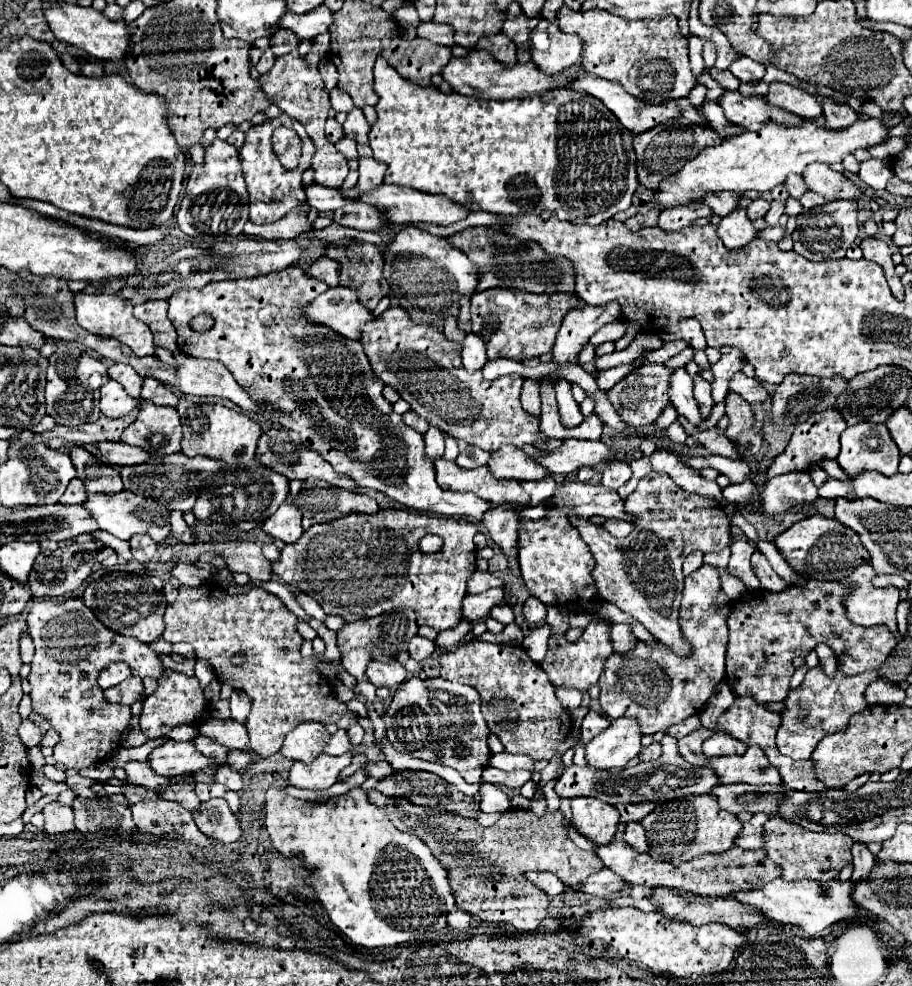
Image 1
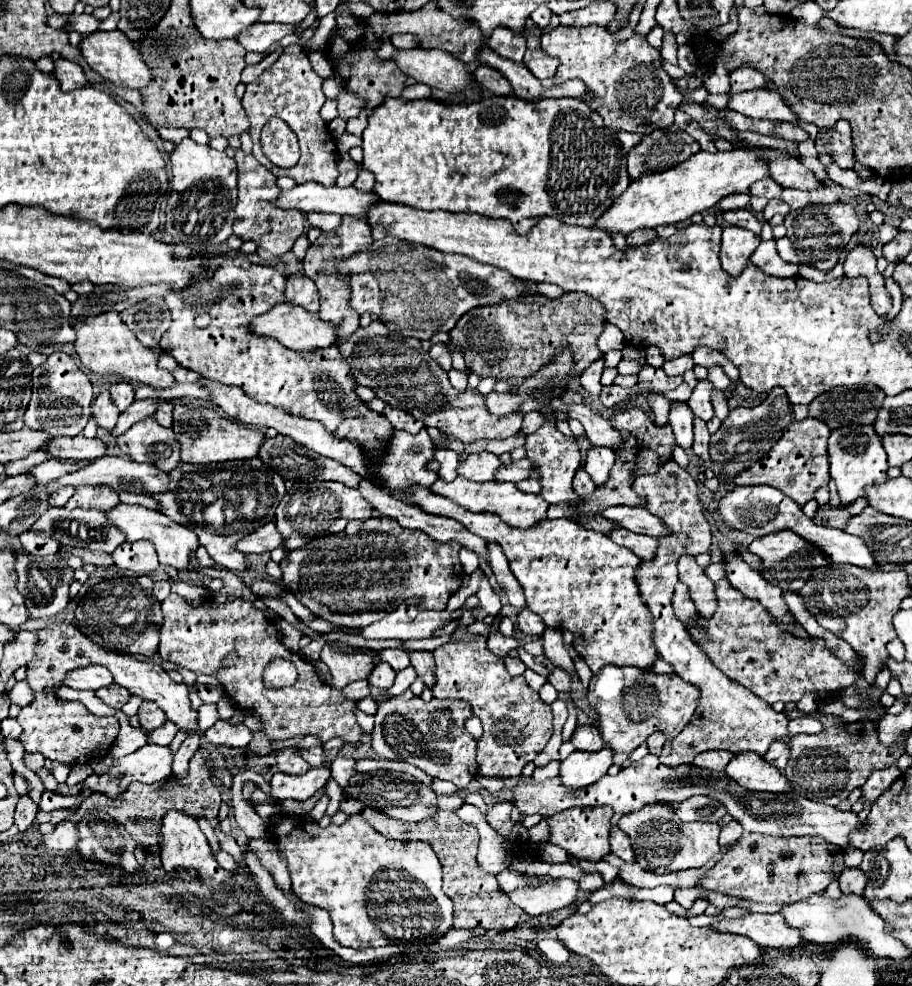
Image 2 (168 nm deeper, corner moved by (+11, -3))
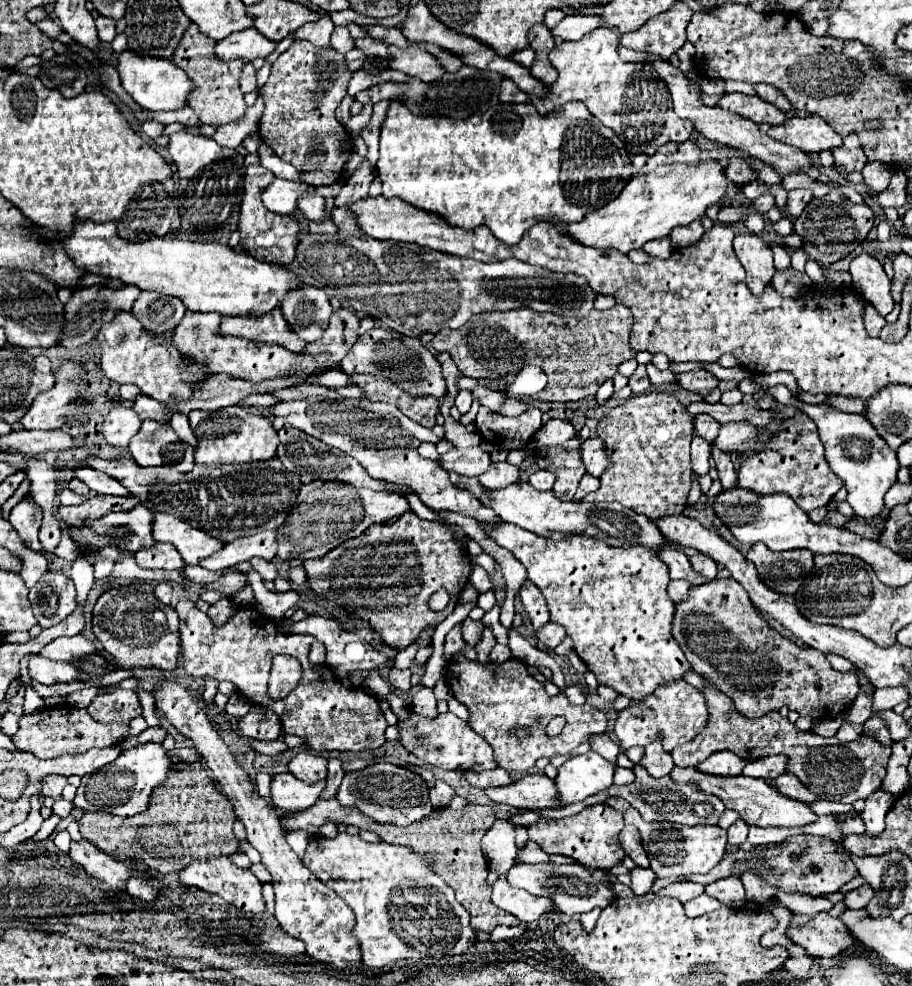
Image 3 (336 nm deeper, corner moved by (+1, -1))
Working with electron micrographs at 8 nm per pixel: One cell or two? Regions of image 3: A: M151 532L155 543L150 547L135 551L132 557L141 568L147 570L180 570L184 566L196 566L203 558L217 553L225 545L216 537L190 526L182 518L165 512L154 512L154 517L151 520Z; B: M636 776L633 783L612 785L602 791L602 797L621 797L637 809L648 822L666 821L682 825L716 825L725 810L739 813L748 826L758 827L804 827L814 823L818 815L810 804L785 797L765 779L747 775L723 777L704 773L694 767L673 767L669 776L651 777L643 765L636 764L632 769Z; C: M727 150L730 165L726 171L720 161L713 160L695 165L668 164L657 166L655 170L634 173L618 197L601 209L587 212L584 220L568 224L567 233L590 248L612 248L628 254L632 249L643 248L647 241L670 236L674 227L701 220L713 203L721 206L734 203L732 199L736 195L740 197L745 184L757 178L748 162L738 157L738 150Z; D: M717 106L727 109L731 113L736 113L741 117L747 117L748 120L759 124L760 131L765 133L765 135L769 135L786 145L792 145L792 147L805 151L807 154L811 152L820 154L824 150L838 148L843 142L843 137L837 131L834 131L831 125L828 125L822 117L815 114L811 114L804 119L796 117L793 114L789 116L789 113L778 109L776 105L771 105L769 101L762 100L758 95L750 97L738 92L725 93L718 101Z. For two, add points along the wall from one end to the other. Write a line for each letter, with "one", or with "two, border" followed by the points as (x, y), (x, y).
A: two, border (155, 542), (169, 542), (185, 565)
B: two, border (669, 775), (675, 783), (688, 783), (703, 792), (715, 794), (723, 802), (726, 809)
C: two, border (726, 171), (725, 173), (735, 182), (744, 184)
D: two, border (789, 116), (780, 124), (759, 124)

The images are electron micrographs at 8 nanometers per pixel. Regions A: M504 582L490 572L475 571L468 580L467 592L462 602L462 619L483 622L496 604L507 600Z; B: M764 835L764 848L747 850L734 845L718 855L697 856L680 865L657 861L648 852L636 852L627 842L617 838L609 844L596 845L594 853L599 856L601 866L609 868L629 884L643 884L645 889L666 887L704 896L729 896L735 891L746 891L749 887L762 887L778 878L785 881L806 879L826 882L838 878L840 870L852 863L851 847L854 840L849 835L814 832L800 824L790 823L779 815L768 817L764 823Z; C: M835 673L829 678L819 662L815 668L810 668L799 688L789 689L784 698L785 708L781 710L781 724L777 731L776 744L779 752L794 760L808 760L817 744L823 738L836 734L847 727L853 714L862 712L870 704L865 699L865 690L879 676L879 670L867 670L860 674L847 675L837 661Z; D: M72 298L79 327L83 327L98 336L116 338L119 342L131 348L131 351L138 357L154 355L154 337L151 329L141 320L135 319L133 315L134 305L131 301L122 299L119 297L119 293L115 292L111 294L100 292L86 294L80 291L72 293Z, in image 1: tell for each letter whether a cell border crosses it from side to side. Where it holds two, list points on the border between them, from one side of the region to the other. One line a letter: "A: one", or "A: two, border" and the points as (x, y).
A: two, border (502, 587), (492, 586), (479, 593), (468, 594)
B: one
C: one
D: one

